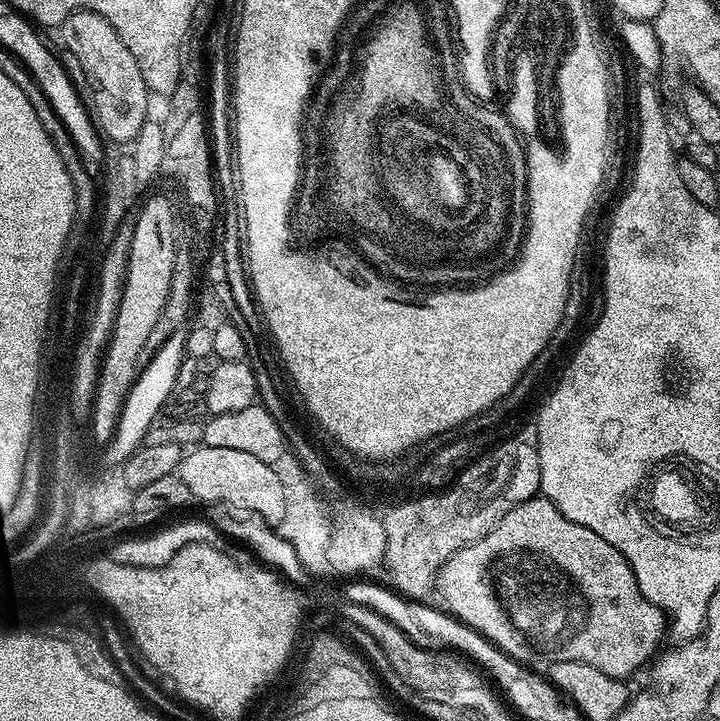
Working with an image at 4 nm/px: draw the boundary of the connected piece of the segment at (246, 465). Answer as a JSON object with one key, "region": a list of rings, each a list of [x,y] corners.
{"region":[[[196,446],[192,452],[183,457],[178,475],[186,486],[190,486],[190,494],[197,500],[204,500],[205,505],[231,504],[233,508],[254,510],[254,514],[262,514],[266,522],[277,526],[285,514],[285,499],[282,498],[282,485],[272,465],[258,462],[243,450],[218,450]]]}

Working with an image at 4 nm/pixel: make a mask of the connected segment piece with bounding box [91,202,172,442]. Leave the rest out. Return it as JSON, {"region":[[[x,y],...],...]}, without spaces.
{"region":[[[163,202],[151,203],[151,207],[141,207],[139,209],[140,217],[137,218],[136,225],[130,229],[132,248],[129,250],[128,265],[125,268],[121,300],[118,302],[112,336],[108,340],[108,347],[105,349],[103,359],[100,362],[96,400],[93,402],[91,412],[92,426],[99,433],[102,442],[111,440],[115,434],[123,404],[131,392],[132,384],[135,383],[138,369],[141,367],[142,346],[158,323],[158,317],[162,315],[162,306],[166,306],[168,275],[169,272],[172,272],[172,216],[169,216],[170,208],[171,205],[166,205]]]}

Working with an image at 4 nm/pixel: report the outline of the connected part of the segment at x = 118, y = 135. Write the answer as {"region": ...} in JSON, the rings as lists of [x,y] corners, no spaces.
{"region":[[[81,10],[69,14],[66,22],[60,25],[58,35],[64,39],[65,50],[76,59],[84,75],[86,107],[97,129],[116,144],[135,141],[144,121],[150,116],[150,93],[138,62],[134,62],[134,54],[130,54],[130,50],[126,50],[126,42],[118,38],[118,30],[114,30],[102,14]]]}

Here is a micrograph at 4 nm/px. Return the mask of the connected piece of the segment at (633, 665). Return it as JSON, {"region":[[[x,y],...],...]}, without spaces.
{"region":[[[537,494],[531,500],[514,506],[514,510],[510,510],[502,517],[481,540],[468,544],[462,550],[455,552],[441,566],[440,575],[436,578],[436,588],[438,596],[440,592],[441,598],[444,599],[443,607],[452,616],[460,620],[461,623],[467,624],[478,634],[488,639],[494,647],[500,648],[505,655],[511,656],[516,661],[529,662],[528,660],[540,659],[548,664],[586,662],[586,666],[594,666],[594,670],[602,670],[602,674],[610,674],[610,678],[627,681],[628,676],[634,675],[644,663],[646,663],[645,665],[649,663],[649,660],[661,647],[661,645],[659,646],[660,639],[666,636],[664,611],[658,606],[654,606],[654,602],[650,602],[650,598],[646,598],[642,594],[642,590],[638,590],[638,582],[634,578],[634,570],[630,566],[630,562],[626,562],[623,554],[614,550],[614,546],[610,546],[610,542],[606,542],[606,538],[594,534],[594,530],[586,530],[586,526],[578,526],[574,522],[570,522],[570,518],[563,516],[558,510],[558,506],[554,506],[554,502],[547,500],[543,494]]]}

